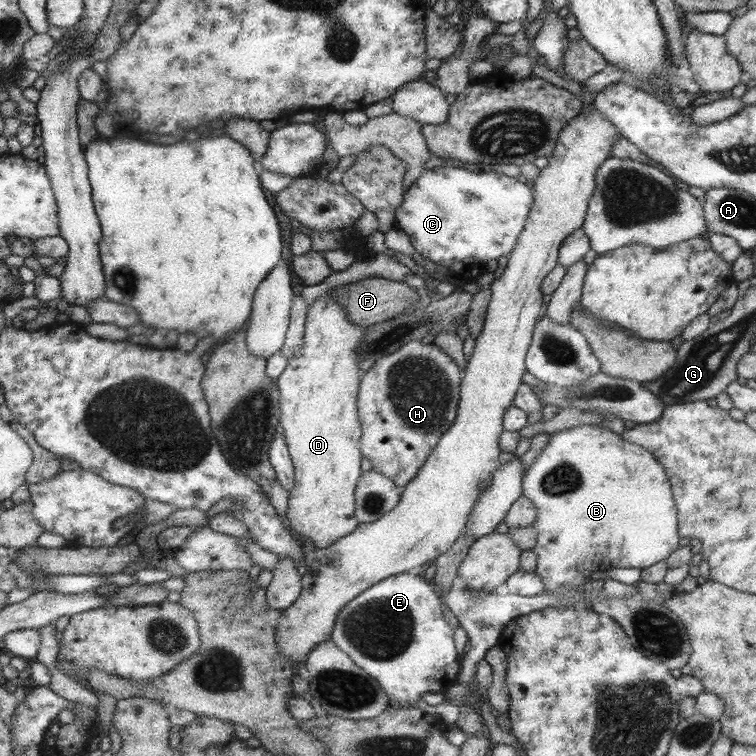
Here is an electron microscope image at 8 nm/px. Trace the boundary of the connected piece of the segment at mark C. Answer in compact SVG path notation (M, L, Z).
M445 164L426 170L407 188L403 202L393 213L394 227L409 237L409 243L423 258L449 269L456 277L464 276L475 281L484 272L488 260L497 260L511 253L533 202L533 189L527 182L521 183L497 172L469 172Z

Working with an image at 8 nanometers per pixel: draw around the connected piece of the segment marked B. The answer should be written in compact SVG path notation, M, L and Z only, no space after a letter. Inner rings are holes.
M581 425L553 433L548 444L543 448L543 451L525 470L522 478L522 494L537 509L537 516L532 524L533 530L537 532L537 539L535 539L535 546L533 546L532 550L537 556L534 572L541 578L544 590L581 588L582 591L585 591L588 589L589 584L587 576L593 574L593 572L597 572L597 570L605 571L610 568L647 568L652 564L658 563L660 560L665 561L678 548L678 520L675 520L675 516L678 516L678 514L675 514L676 505L673 504L674 497L671 494L670 481L667 480L667 475L663 471L663 467L661 467L657 459L647 452L647 450L635 444L627 443L619 435L606 430L603 426Z

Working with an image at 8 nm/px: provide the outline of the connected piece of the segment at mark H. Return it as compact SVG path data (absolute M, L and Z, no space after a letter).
M419 340L408 342L395 352L378 358L359 380L357 410L362 426L358 448L363 458L371 462L372 470L381 472L395 486L405 487L418 474L435 445L457 418L459 401L459 368L441 348L431 343L424 345Z

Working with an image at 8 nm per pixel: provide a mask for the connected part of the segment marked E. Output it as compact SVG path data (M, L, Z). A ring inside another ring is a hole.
M415 572L400 573L375 583L345 604L335 616L331 641L359 668L379 682L383 692L393 700L391 704L413 703L425 692L443 693L455 687L459 658L453 648L453 634L441 616L439 598L425 578Z

